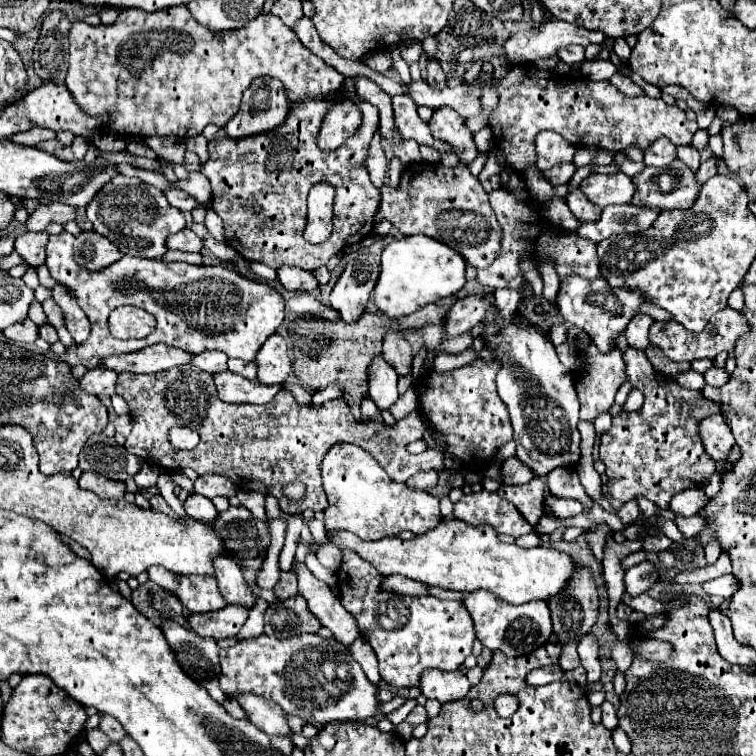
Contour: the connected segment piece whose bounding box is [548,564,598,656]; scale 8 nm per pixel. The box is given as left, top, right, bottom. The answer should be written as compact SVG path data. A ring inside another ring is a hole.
M576 564L576 572L570 578L570 582L566 584L566 588L562 592L558 592L554 598L548 600L548 608L552 612L552 626L554 626L554 634L558 634L558 640L564 642L564 650L568 656L574 656L576 652L576 640L580 640L596 622L598 618L598 590L596 590L596 582L594 576L590 574L588 568Z

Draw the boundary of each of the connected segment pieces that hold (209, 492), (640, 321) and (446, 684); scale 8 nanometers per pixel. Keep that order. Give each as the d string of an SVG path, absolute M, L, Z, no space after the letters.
M204 474L204 476L198 476L198 480L194 482L194 488L198 494L206 496L206 498L216 498L216 496L236 496L238 488L222 474Z
M636 314L630 324L626 326L626 338L628 338L628 344L630 346L638 346L640 350L644 350L648 346L648 328L650 328L650 322L654 322L650 316L646 314Z
M426 670L426 674L422 674L422 694L426 698L438 700L440 704L462 700L466 698L468 690L470 682L460 670L454 672Z

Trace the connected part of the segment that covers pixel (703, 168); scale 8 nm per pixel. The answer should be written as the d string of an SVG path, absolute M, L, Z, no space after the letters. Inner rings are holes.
M710 158L710 160L702 162L700 168L698 168L698 172L696 172L698 184L704 184L708 178L712 178L712 176L718 172L716 168L718 168L718 158Z

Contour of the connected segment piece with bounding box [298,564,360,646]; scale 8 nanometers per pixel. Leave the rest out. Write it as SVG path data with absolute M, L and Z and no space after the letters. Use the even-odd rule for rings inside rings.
M304 564L298 570L298 594L306 598L308 610L320 620L324 628L332 632L332 636L350 646L356 638L360 638L360 630L354 622L354 616L344 610L340 600L332 594L326 582L320 582Z

